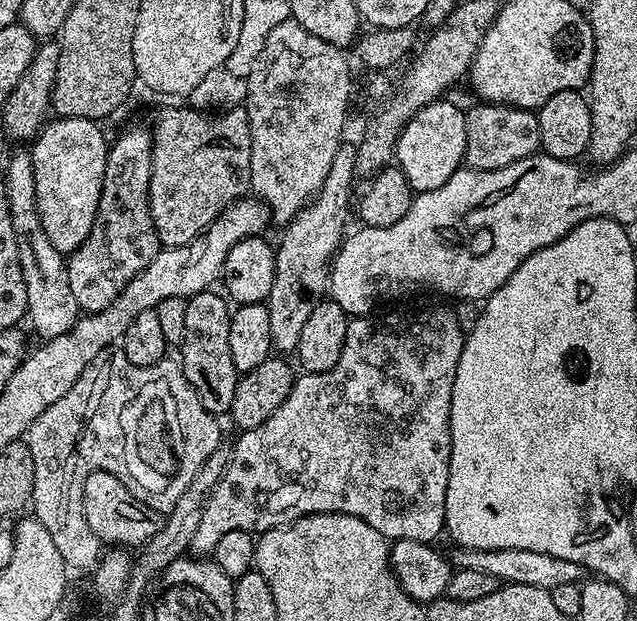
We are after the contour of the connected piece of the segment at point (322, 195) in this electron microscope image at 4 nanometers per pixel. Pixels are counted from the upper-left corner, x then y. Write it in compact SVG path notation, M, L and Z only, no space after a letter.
M342 145L338 149L316 198L287 224L282 230L285 232L281 235L281 244L276 244L275 281L271 285L267 306L271 317L271 341L278 352L296 352L299 333L303 333L303 324L307 317L311 317L311 309L326 298L329 268L347 234L345 226L349 223L349 215L351 219L351 204L355 199L353 179L358 178L356 156L352 146Z

